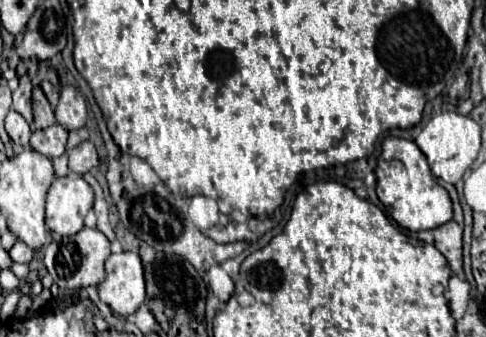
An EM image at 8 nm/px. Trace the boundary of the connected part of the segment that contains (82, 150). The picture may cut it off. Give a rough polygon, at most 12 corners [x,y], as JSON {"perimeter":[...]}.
{"perimeter":[[83,141],[69,153],[69,169],[77,175],[99,165],[97,149]]}

